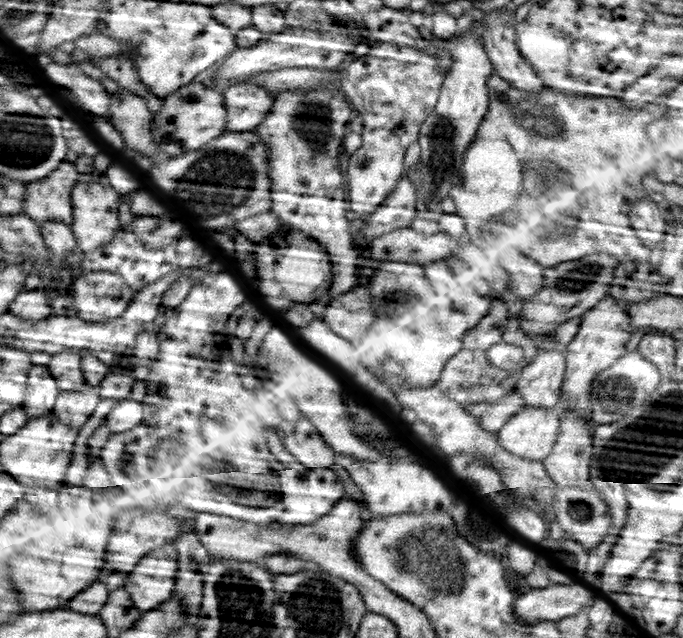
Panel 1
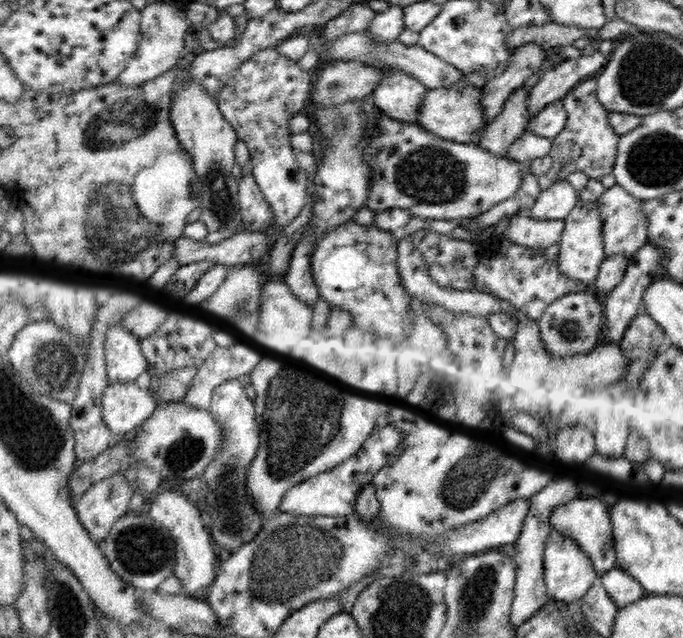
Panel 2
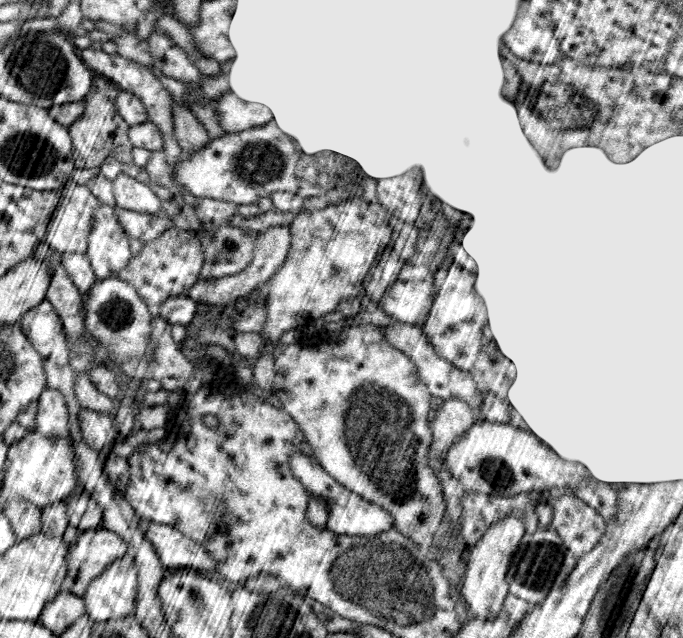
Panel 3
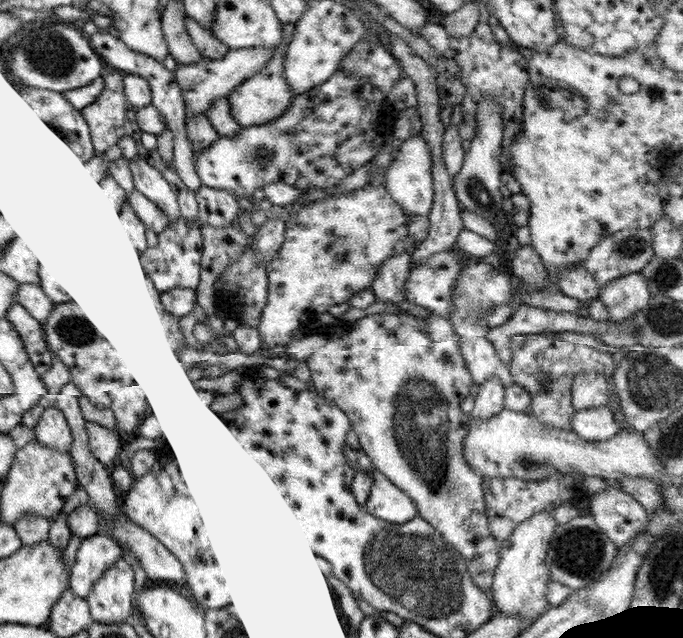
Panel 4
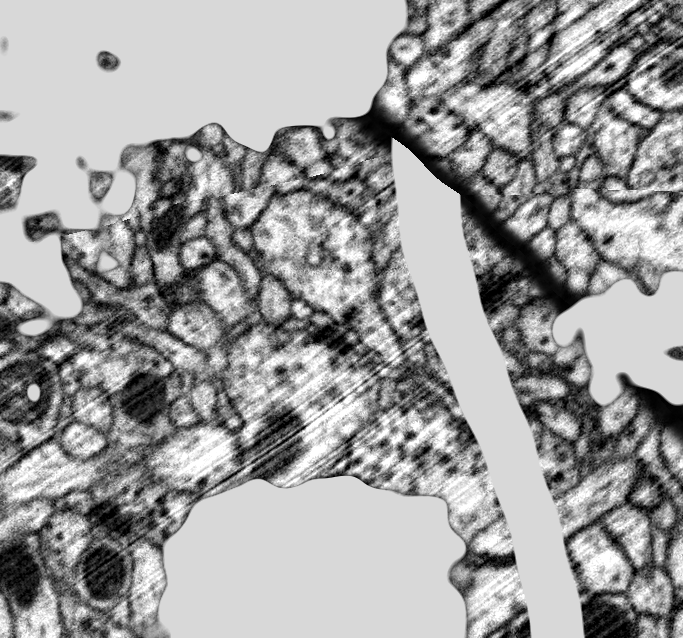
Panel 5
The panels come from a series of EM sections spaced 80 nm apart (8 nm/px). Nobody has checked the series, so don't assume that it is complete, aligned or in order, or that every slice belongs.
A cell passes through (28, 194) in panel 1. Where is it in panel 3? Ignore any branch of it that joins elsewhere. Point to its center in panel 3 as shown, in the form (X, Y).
(67, 233)

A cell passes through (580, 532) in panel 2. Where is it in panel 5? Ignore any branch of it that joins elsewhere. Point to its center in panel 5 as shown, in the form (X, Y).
(632, 527)

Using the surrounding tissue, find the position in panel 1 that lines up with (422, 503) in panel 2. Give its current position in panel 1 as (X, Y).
(296, 504)

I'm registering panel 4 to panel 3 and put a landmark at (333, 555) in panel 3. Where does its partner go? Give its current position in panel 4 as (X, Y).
(370, 540)

